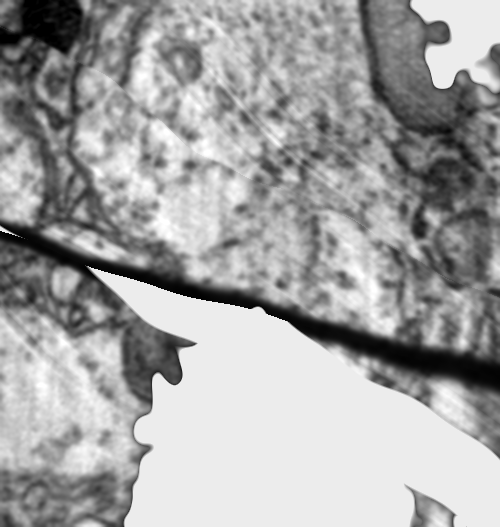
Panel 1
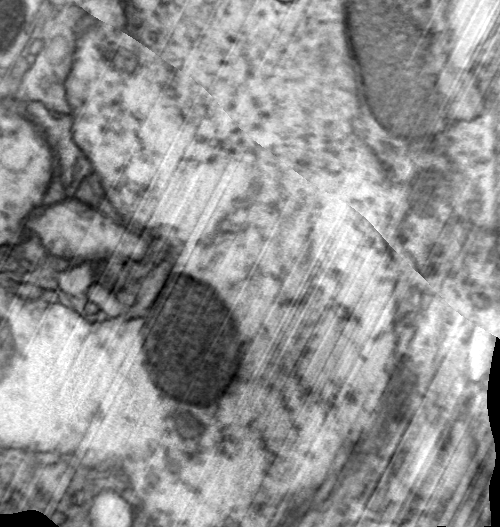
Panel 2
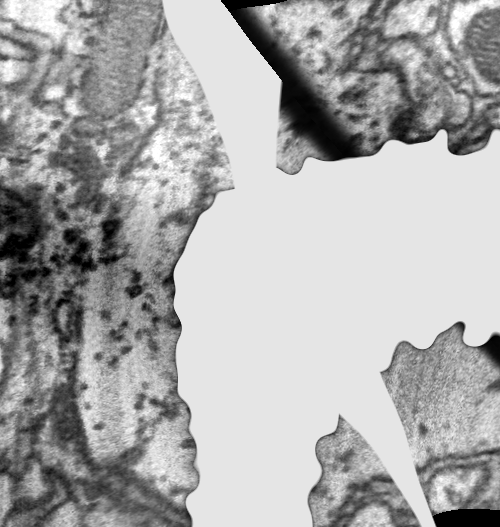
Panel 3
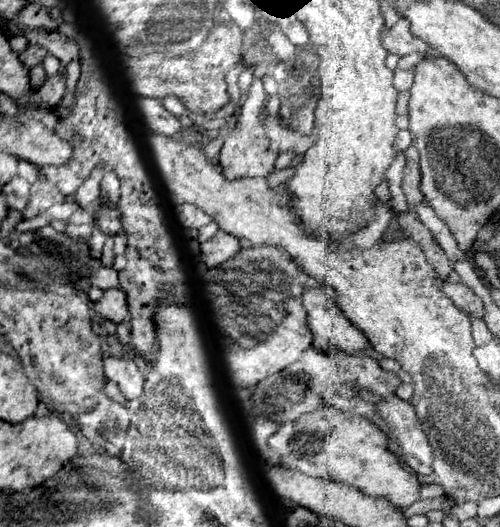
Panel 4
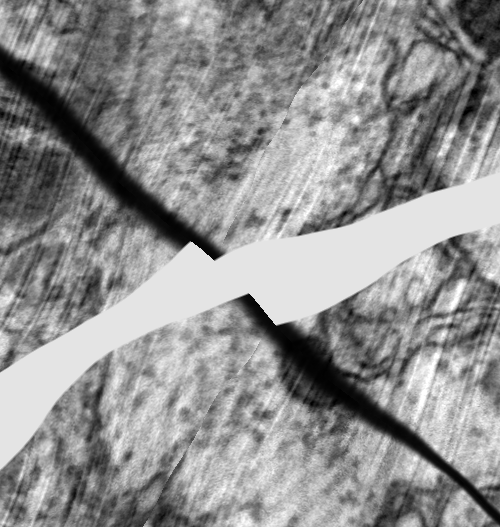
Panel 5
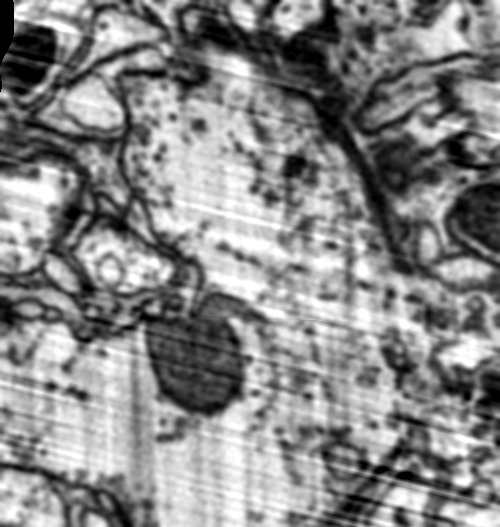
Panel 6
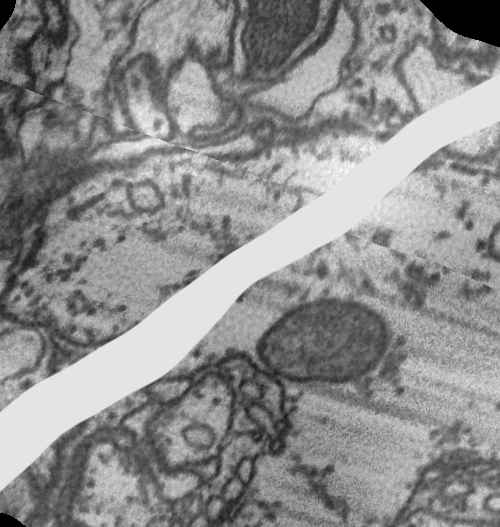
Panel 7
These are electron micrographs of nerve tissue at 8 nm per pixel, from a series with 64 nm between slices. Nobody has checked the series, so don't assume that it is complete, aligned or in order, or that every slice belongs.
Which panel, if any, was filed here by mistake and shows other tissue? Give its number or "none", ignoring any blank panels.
4

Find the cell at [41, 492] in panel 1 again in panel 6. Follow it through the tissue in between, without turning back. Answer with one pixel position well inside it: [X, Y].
[24, 500]

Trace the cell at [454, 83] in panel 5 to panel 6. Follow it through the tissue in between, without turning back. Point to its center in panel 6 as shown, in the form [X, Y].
[51, 118]

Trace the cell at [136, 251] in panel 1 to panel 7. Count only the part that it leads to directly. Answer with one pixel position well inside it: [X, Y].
[208, 405]

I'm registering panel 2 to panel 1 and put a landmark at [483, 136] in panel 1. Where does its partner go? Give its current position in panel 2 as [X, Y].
[468, 145]

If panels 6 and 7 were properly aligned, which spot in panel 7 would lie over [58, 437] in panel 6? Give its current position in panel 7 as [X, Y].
[359, 498]

